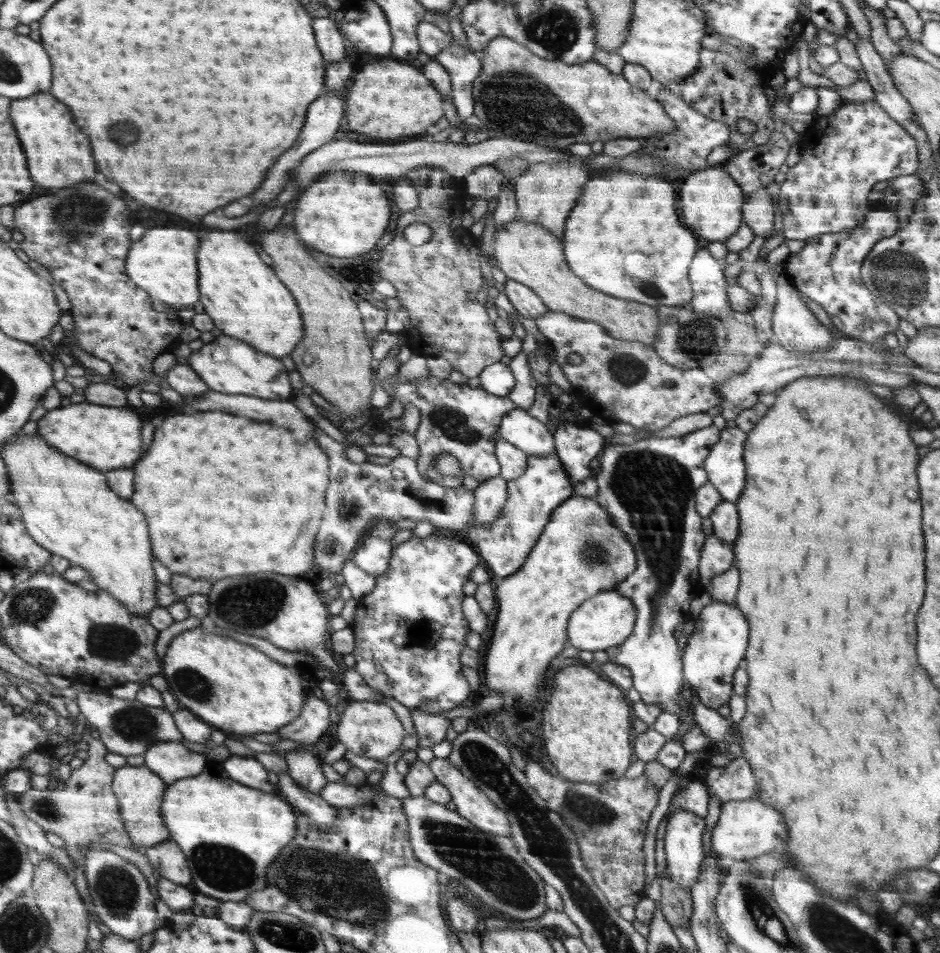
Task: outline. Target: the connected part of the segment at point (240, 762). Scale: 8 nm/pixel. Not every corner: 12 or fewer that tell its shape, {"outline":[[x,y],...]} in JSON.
{"outline":[[233,756],[222,765],[235,781],[277,792],[254,757]]}

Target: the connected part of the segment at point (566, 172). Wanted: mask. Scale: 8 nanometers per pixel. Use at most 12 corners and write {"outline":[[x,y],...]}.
{"outline":[[531,164],[514,180],[518,216],[559,240],[590,169]]}

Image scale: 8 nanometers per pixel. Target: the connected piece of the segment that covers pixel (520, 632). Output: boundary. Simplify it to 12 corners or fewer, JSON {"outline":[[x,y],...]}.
{"outline":[[596,498],[552,512],[496,585],[490,691],[534,702],[566,624],[636,570]]}

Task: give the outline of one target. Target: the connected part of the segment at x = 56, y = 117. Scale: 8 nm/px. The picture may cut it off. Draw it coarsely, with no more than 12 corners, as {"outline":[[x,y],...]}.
{"outline":[[48,93],[13,99],[42,186],[96,178],[90,136]]}

